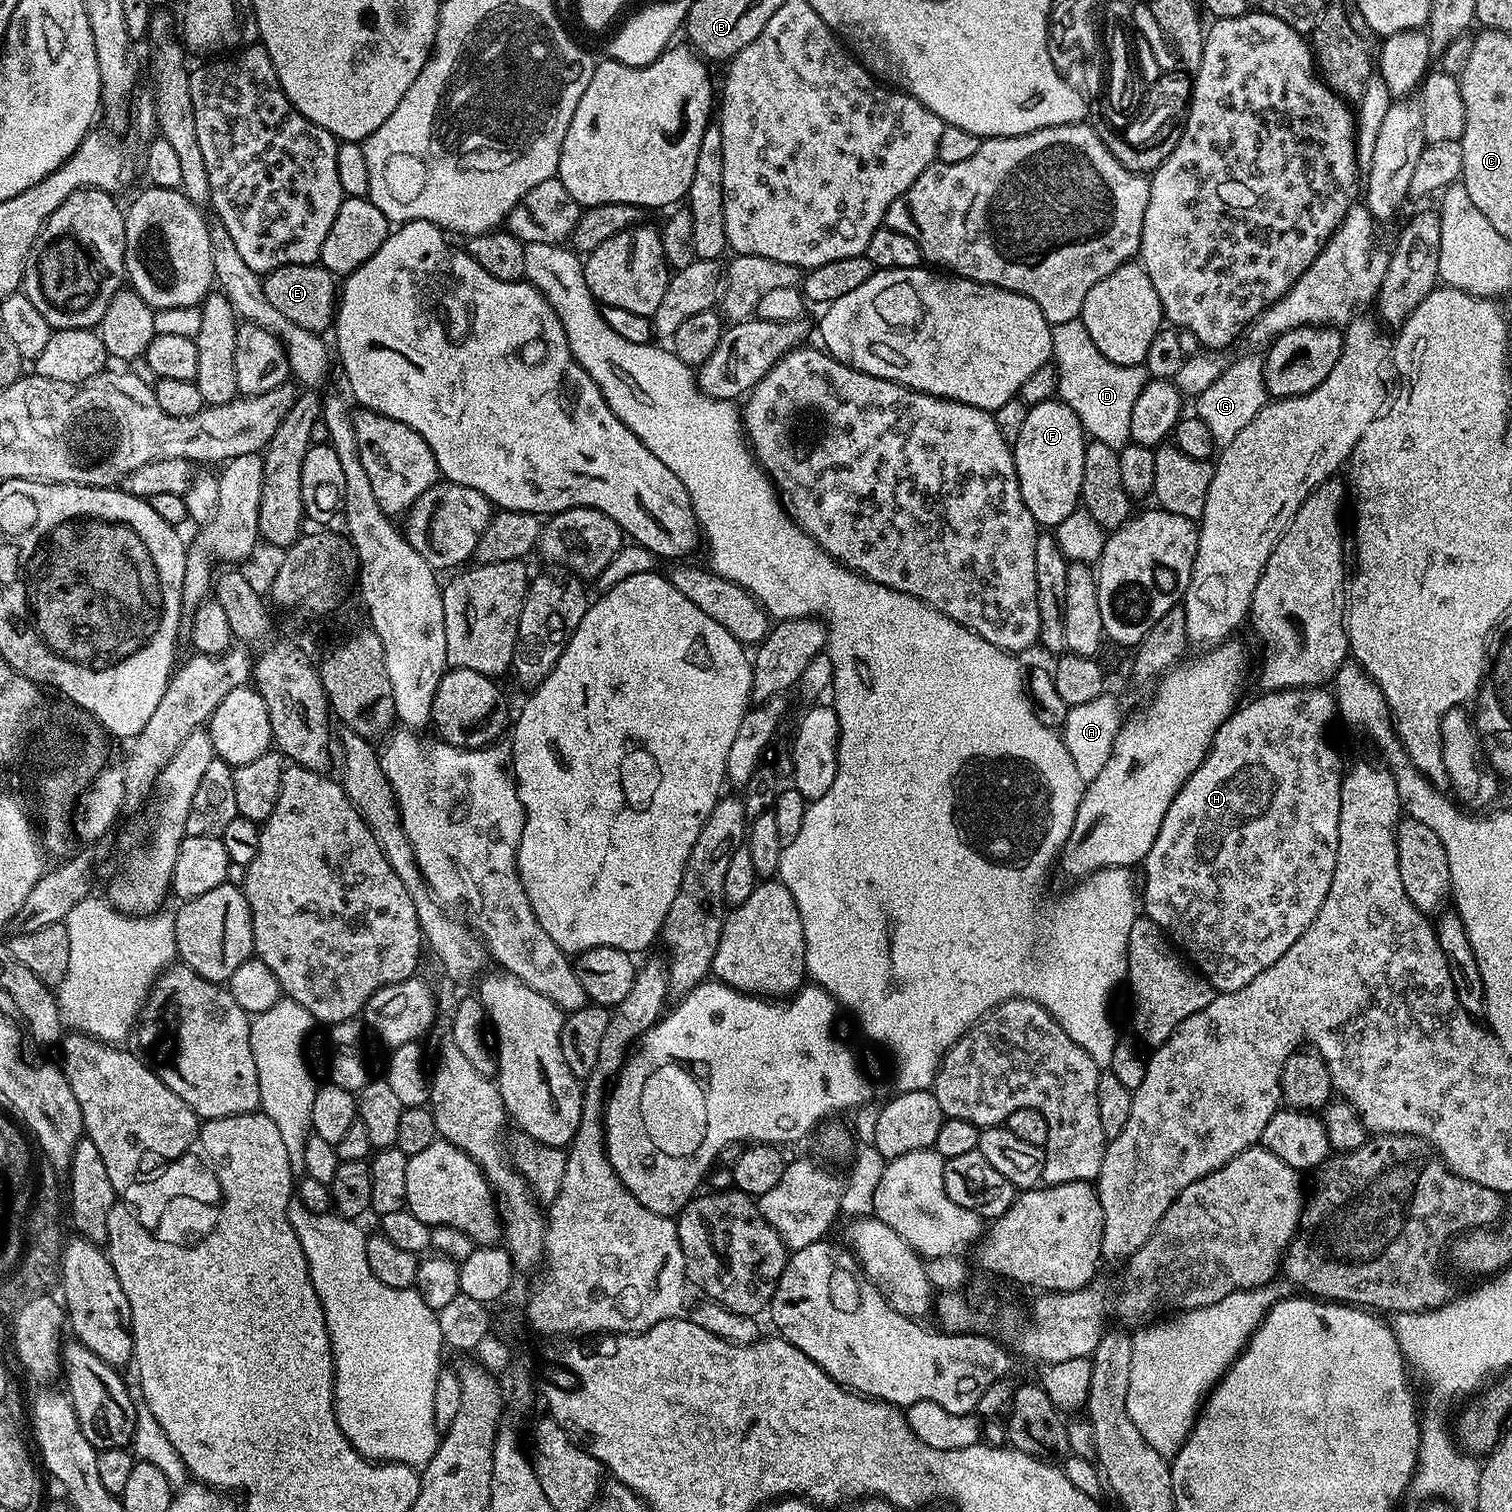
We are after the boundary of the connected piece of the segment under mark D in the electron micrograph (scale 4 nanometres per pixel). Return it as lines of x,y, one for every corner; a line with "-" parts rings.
1079,318
1052,325
1052,360
1058,374
1056,396
1074,414
1078,414
1091,439
1114,449
1125,448
1131,441
1130,413
1138,394
1148,385
1148,369
1143,364
1118,366
1094,346
1090,333

